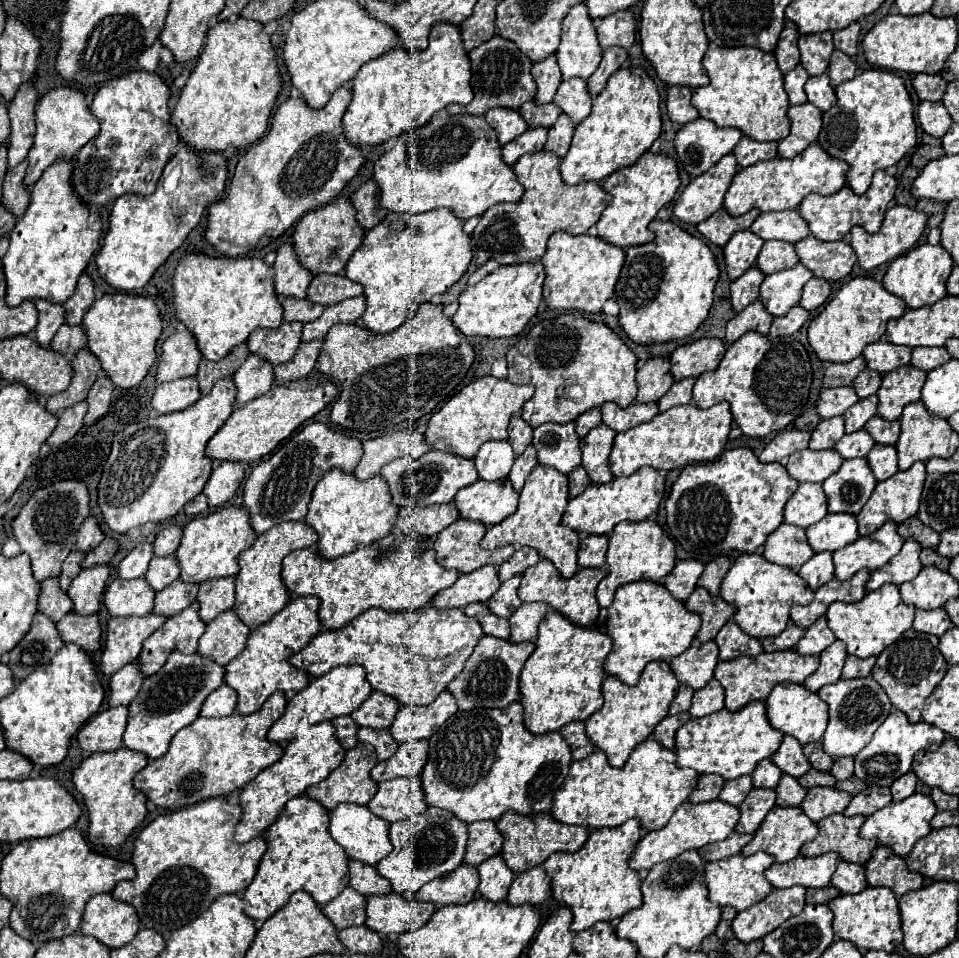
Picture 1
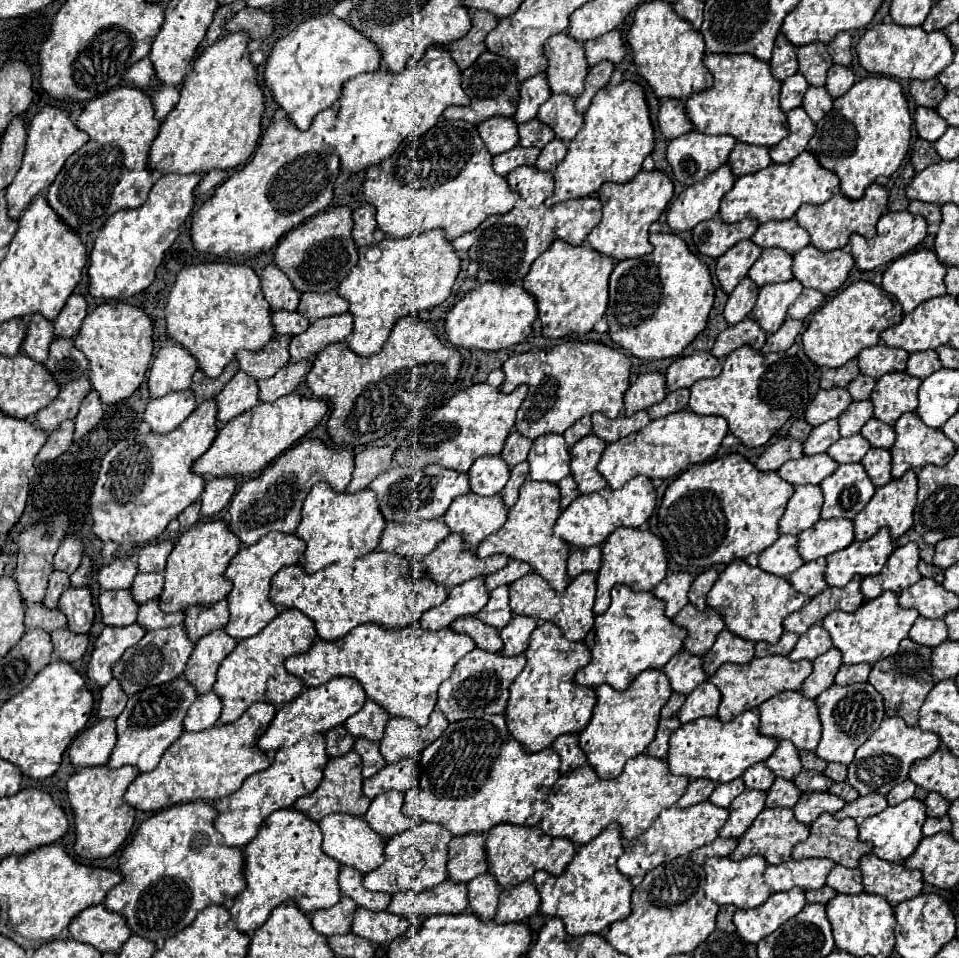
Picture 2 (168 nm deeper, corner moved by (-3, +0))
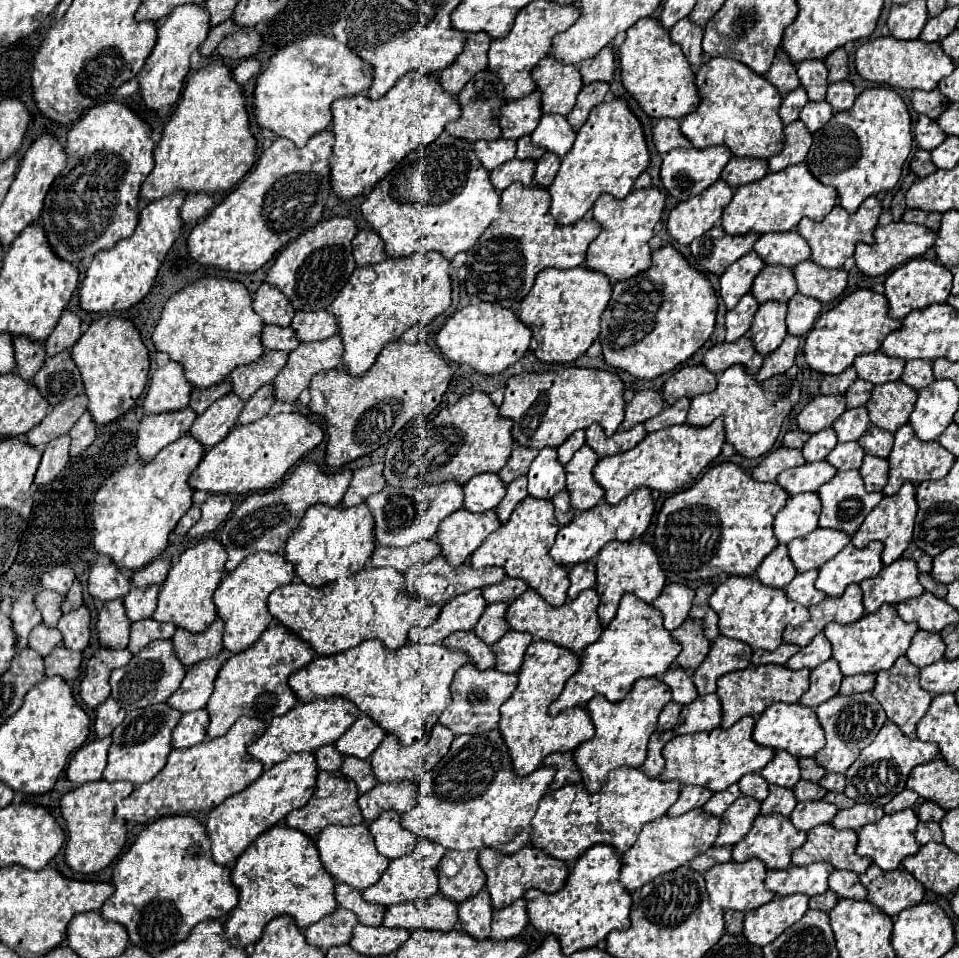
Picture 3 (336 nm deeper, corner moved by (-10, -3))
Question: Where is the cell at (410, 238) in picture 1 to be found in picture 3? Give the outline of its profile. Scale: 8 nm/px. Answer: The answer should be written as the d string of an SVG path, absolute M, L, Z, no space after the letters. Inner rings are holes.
M435 251L415 253L403 259L387 259L377 263L375 270L373 266L358 267L329 307L339 323L345 371L351 377L365 375L387 343L397 341L415 323L431 323L449 305L449 261Z

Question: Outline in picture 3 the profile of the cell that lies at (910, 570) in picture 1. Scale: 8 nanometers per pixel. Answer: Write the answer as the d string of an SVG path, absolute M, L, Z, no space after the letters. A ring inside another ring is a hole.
M897 559L891 565L883 567L873 579L861 581L865 613L875 613L883 603L897 605L905 599L923 595L925 589L917 577L919 571L915 561Z

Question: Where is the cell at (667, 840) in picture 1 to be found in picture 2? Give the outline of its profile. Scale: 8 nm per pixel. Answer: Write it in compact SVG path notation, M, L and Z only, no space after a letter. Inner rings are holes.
M710 800L694 804L690 808L672 806L672 808L668 808L668 812L660 812L660 816L654 820L652 828L648 828L636 840L628 842L624 854L618 858L618 870L624 872L628 878L644 876L648 870L656 868L664 860L672 860L682 854L690 854L692 850L714 842L720 834L720 828L726 824L726 820L728 820L728 808L714 806Z

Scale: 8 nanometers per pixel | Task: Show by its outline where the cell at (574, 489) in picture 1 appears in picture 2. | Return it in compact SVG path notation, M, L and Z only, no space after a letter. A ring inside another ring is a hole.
M566 476L564 480L560 480L558 486L560 486L560 506L564 510L574 498L578 498L580 492L576 492L576 482L572 480L572 476Z

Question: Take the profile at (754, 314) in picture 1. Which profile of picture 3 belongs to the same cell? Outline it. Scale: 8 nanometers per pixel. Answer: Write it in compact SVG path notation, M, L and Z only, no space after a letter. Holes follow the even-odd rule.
M741 337L733 343L721 343L711 347L703 357L703 367L707 367L711 373L723 373L725 369L733 365L743 365L747 373L757 373L763 363L763 355L759 355L749 337Z

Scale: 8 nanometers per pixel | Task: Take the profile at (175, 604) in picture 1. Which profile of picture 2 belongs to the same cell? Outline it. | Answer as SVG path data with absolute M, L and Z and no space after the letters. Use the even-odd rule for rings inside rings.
M150 600L144 602L140 606L138 612L138 624L142 624L146 630L156 630L156 628L166 628L166 626L174 626L174 624L182 624L184 622L186 612L174 612L174 614L166 614L160 610L160 600Z

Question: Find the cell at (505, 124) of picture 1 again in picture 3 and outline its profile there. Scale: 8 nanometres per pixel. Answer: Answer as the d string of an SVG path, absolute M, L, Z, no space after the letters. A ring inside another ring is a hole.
M503 139L477 141L473 145L473 149L475 149L475 155L479 157L481 165L487 171L493 171L495 167L499 167L515 157L515 141L503 141Z

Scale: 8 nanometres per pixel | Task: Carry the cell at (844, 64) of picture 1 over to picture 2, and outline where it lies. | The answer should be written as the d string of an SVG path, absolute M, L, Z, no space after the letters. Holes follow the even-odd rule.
M832 64L830 66L826 88L828 88L832 98L838 98L838 96L846 94L852 84L854 84L854 72L850 68L840 66L840 64Z

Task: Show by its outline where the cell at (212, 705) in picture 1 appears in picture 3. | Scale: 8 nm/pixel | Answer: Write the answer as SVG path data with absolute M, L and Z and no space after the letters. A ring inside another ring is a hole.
M199 709L193 711L189 715L183 715L177 723L177 727L173 729L173 737L171 737L171 747L173 749L189 749L191 745L197 745L201 741L205 741L209 719L207 719L207 711Z

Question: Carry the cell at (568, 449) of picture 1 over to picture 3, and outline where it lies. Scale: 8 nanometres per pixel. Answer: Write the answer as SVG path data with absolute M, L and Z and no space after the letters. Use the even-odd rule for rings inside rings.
M545 447L539 451L535 461L531 463L531 469L527 473L531 497L553 499L553 495L565 489L565 471L555 457L557 457L555 449Z

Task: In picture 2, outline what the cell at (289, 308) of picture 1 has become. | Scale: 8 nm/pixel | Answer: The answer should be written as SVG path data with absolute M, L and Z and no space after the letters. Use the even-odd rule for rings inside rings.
M276 310L272 312L272 324L276 334L300 334L310 326L310 320L306 316L300 316L298 312L284 312Z

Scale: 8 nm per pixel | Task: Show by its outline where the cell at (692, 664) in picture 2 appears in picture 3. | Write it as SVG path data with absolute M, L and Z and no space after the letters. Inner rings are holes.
M671 665L667 669L665 683L671 689L671 701L675 701L675 703L687 705L687 703L691 703L697 697L691 673L689 671L681 671L681 667L677 667L677 665Z

